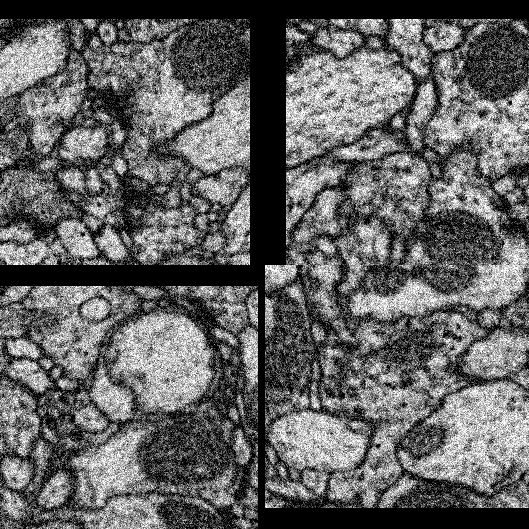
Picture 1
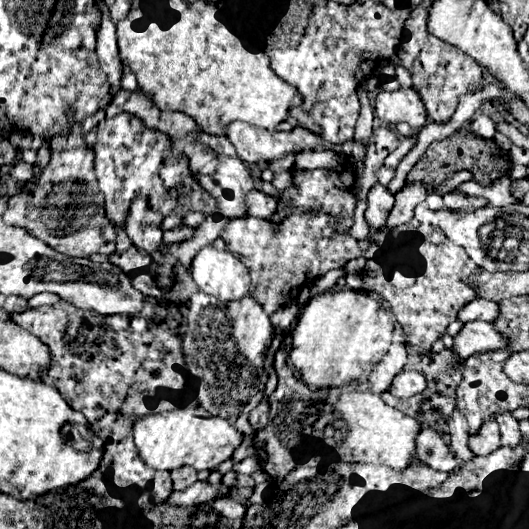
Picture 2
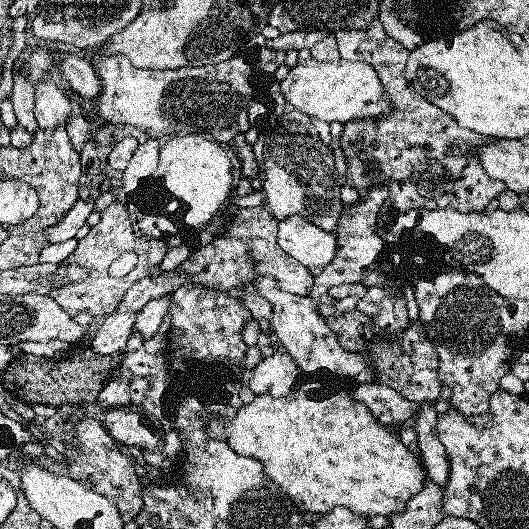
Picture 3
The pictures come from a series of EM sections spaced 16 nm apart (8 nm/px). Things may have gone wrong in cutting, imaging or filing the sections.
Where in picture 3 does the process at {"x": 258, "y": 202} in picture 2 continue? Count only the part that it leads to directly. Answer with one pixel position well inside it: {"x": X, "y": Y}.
{"x": 258, "y": 306}

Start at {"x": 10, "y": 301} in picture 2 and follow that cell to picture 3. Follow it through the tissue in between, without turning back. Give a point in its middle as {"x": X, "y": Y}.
{"x": 508, "y": 200}

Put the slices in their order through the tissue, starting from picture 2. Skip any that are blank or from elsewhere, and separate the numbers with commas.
2, 1, 3

